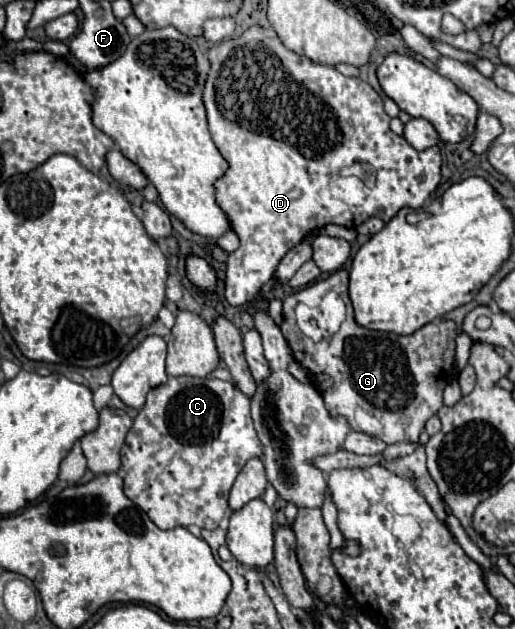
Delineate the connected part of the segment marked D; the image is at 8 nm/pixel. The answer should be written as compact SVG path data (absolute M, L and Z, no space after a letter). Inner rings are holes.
M252 26L248 28L242 36L232 38L232 40L224 40L216 46L212 46L208 50L208 60L210 60L210 72L208 72L208 80L204 86L204 106L206 106L206 114L208 114L208 124L210 124L210 134L212 140L216 144L216 148L220 150L222 158L228 162L228 170L214 182L216 188L216 202L218 206L224 210L224 214L230 220L232 230L238 234L240 238L240 248L236 252L232 252L228 256L228 270L226 270L226 300L232 306L244 306L246 302L250 302L262 284L266 284L268 280L274 278L276 268L280 264L280 260L286 256L288 250L292 250L296 244L300 244L310 232L320 230L328 224L338 224L338 226L346 226L346 228L358 228L364 220L378 216L384 222L390 222L402 208L422 208L426 204L426 200L432 196L432 192L436 190L436 186L440 184L440 166L442 166L442 154L438 146L430 146L426 150L414 150L404 136L398 136L390 130L390 116L384 112L382 108L382 98L378 96L378 92L364 80L360 78L348 78L344 74L340 74L336 68L332 66L320 66L320 64L312 64L308 58L294 54L292 50L284 48L284 44L280 42L278 34L272 28L262 28L262 26ZM354 162L366 162L370 166L374 166L376 170L376 186L368 188L360 178L344 178L340 176L340 168L344 166L352 166Z

